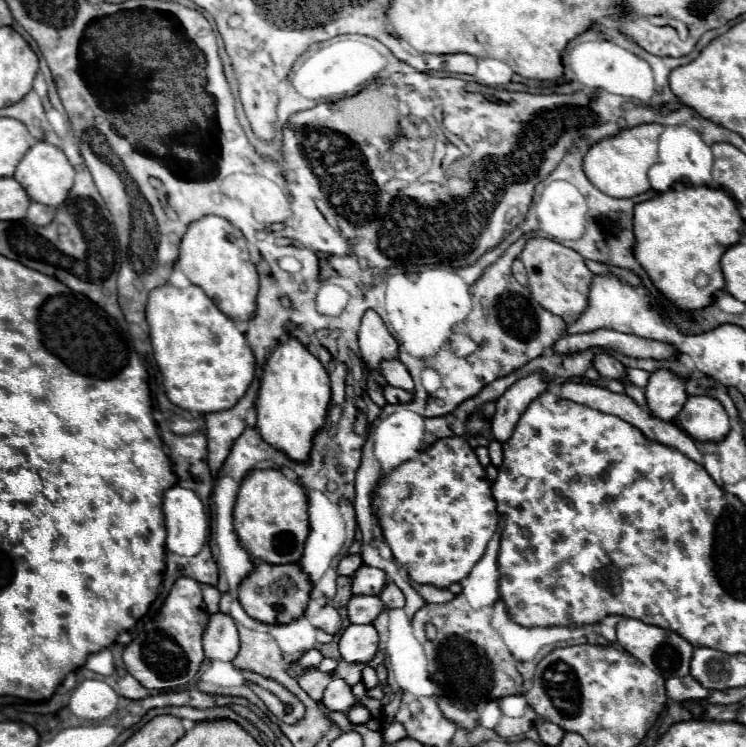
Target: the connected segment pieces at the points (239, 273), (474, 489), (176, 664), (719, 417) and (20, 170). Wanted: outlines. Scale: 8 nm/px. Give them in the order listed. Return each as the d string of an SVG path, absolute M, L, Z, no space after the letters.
M208 215L194 221L182 237L178 267L190 279L190 283L198 285L232 321L250 321L254 317L258 273L248 257L248 243L244 235L226 219Z
M464 437L438 439L416 459L404 461L396 469L384 473L372 493L372 507L376 509L376 521L392 549L394 559L408 571L410 579L438 589L448 589L452 583L460 583L468 577L470 569L486 553L486 545L498 527L498 511L490 481L474 449Z
M180 577L166 597L158 617L124 649L124 665L128 673L144 687L158 691L180 689L190 683L204 661L202 635L208 627L208 619L210 615L206 613L200 585L190 581L190 577Z
M708 395L690 397L678 415L678 425L696 441L722 441L730 433L728 413Z
M34 138L34 147L24 155L24 159L18 163L16 167L16 173L14 173L14 179L26 189L28 197L36 203L42 203L42 205L48 205L52 209L60 207L70 189L72 189L72 183L74 183L74 167L70 165L70 161L66 159L66 155L62 153L62 149L46 143L46 141L40 141Z

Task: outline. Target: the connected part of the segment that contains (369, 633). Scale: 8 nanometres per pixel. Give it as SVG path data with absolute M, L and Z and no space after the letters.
M350 625L340 637L340 655L348 663L370 663L378 649L378 633L372 625Z

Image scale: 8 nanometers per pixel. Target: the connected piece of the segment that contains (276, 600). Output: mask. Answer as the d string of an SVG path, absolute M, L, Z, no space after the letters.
M264 563L264 565L256 565L254 573L246 577L246 581L242 581L242 585L238 587L238 601L252 619L260 623L268 623L268 625L286 625L304 615L310 589L312 585L308 577L298 569L296 563L292 565L266 565Z

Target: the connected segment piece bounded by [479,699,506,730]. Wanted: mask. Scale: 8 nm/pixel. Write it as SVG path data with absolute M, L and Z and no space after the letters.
M498 699L487 701L485 709L479 718L479 724L483 727L489 729L496 729L496 725L506 717L506 715L502 715L502 711L500 711L500 707L498 707L498 703L496 703Z

